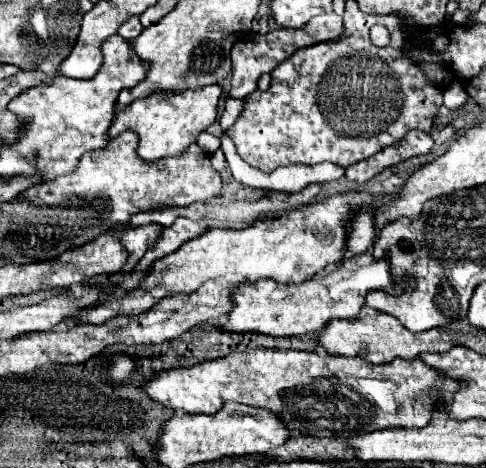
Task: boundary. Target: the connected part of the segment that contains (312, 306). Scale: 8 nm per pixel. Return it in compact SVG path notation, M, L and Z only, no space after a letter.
M368 253L354 255L344 261L336 271L322 279L310 279L299 284L284 285L272 279L260 279L254 283L240 283L232 293L232 311L226 315L226 323L218 325L222 333L261 333L275 337L298 337L318 331L328 319L352 319L358 317L366 293L382 289L396 293L396 283L390 275L388 259L374 259Z

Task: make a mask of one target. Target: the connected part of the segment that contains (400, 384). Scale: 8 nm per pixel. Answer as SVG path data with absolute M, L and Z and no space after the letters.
M250 347L248 351L236 351L228 357L220 357L214 361L204 361L192 367L174 367L166 371L154 373L148 381L142 383L142 391L164 407L170 407L176 413L200 415L200 413L216 413L224 405L224 401L238 401L244 405L268 409L278 413L282 425L290 433L312 435L312 437L348 437L348 435L364 435L378 429L388 427L424 427L432 419L432 411L438 399L452 399L452 395L462 387L454 379L448 379L436 369L420 363L416 359L394 359L392 363L372 365L360 355L326 355L318 351L294 351L294 349L264 349Z

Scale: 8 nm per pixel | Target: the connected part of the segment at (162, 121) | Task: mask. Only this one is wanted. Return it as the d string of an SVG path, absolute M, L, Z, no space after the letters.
M218 85L202 87L194 91L182 91L182 93L154 93L146 99L130 103L112 123L108 129L108 139L118 137L124 131L134 131L138 135L138 157L142 161L158 161L164 157L178 157L184 153L188 145L196 141L196 137L216 121L216 105L222 95L222 89Z

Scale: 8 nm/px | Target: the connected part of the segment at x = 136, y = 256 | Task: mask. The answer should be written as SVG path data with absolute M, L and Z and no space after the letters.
M150 223L127 229L119 235L126 251L132 251L132 259L128 259L128 267L124 267L124 271L130 273L134 269L134 265L140 261L140 257L159 238L162 228L163 226L160 224Z

